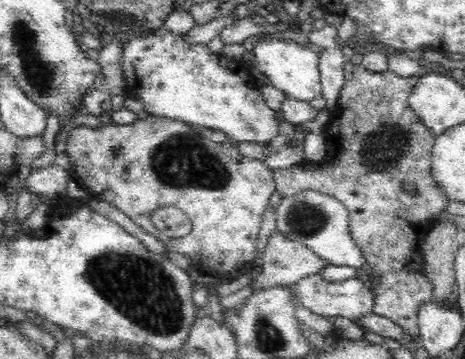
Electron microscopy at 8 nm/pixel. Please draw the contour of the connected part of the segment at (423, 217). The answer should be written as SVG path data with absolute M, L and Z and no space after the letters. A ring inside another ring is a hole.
M353 61L344 62L344 74L345 74L345 83L343 89L340 91L339 101L334 107L334 112L332 113L330 120L327 123L327 131L325 133L327 139L327 160L323 163L317 162L307 162L301 164L295 164L283 169L276 169L274 171L274 181L277 194L282 198L291 197L293 195L298 195L302 192L307 192L308 190L313 190L318 193L323 193L331 197L338 199L349 212L349 229L351 232L351 237L357 246L361 249L361 252L365 255L366 264L373 269L373 278L374 283L371 285L374 291L374 307L372 313L387 317L395 324L401 326L405 332L413 336L413 342L421 343L421 337L419 335L419 326L418 326L418 309L421 304L427 303L428 301L433 300L433 284L429 284L427 280L427 274L423 269L424 258L423 258L423 243L425 243L425 237L427 233L433 228L432 219L437 219L437 215L441 215L445 211L445 207L449 205L448 196L440 189L439 185L436 185L435 179L431 173L431 164L432 164L432 150L436 141L436 137L433 136L433 133L425 127L421 122L419 115L415 113L415 110L411 108L410 103L408 102L408 97L413 91L415 84L419 81L421 73L413 77L401 77L398 76L395 72L387 70L384 72L373 72L369 68L361 64L355 64ZM411 182L415 185L415 195L407 193L403 189L403 183Z

